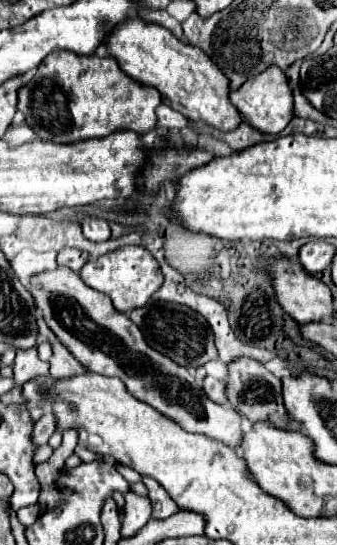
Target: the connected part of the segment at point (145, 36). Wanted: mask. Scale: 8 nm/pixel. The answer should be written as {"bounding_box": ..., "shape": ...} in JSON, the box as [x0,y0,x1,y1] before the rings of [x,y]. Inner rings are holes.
{"bounding_box":[104,17,242,131],"shape":[[[132,17],[132,19],[116,25],[116,29],[112,29],[112,35],[108,35],[108,43],[104,43],[104,45],[108,49],[108,55],[114,55],[114,59],[118,61],[120,69],[126,75],[130,75],[132,79],[136,79],[148,87],[158,89],[162,95],[162,103],[172,107],[174,111],[182,113],[186,119],[198,121],[198,123],[202,121],[220,131],[232,131],[234,127],[238,127],[242,123],[238,109],[232,109],[234,105],[228,99],[228,77],[208,59],[208,55],[200,47],[182,43],[166,27],[162,27],[158,23],[148,23],[140,17]]]}

